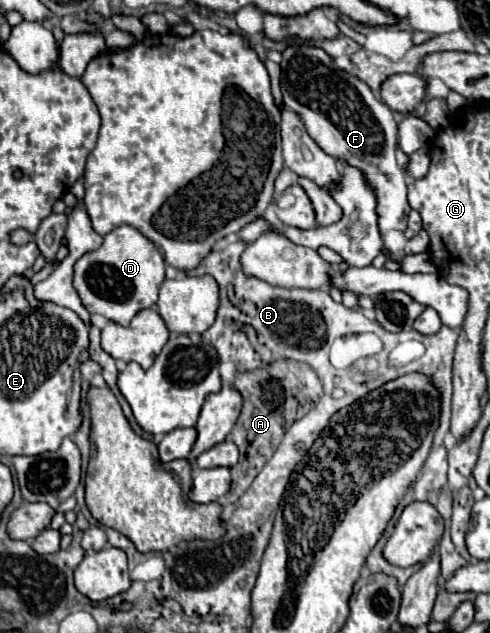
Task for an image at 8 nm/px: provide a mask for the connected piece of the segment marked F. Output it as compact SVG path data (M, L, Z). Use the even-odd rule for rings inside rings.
M312 46L286 48L282 52L280 88L284 106L300 114L310 138L336 160L362 172L366 184L376 194L378 228L382 234L390 230L406 230L410 204L406 198L406 174L396 162L398 124L386 104L356 76L338 70L332 58Z

